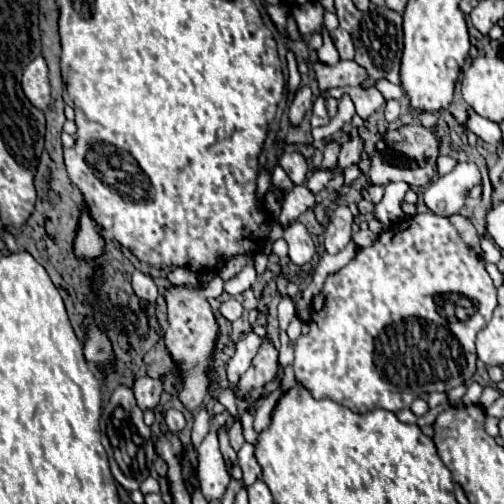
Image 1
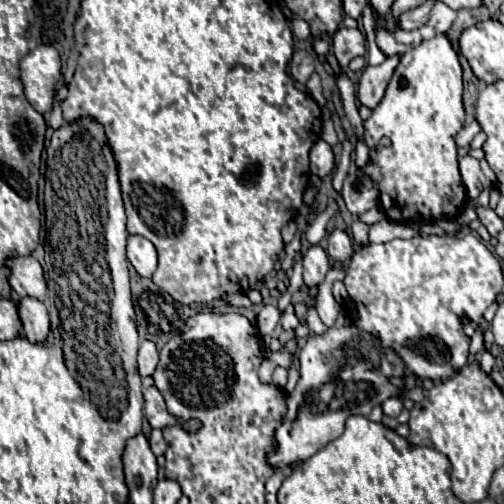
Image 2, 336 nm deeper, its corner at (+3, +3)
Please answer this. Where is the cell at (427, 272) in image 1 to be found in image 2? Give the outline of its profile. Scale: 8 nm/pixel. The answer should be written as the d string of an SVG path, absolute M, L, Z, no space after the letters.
M465 233L463 237L457 237L457 235L427 235L427 237L413 237L413 239L393 239L389 243L369 243L369 245L363 245L359 251L355 251L355 255L351 257L349 261L349 267L347 267L347 277L345 277L345 287L347 287L347 293L349 293L349 303L347 303L347 309L353 313L355 317L355 327L361 331L361 333L369 333L369 335L375 335L383 347L391 349L401 361L403 361L403 367L409 375L415 375L419 379L431 379L431 381L437 381L437 379L449 379L455 371L459 371L465 363L467 363L467 357L469 357L469 341L471 341L471 335L475 333L475 327L479 325L479 321L483 319L483 311L495 301L495 297L501 293L503 289L503 275L501 275L501 265L497 261L497 257L483 245L483 241L479 237L475 237L473 233Z

